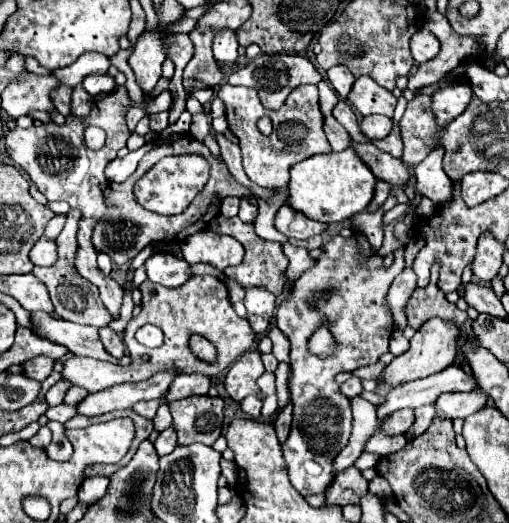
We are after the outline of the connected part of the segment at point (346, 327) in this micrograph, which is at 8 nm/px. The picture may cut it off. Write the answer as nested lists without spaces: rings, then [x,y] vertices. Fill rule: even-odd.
[[[354,233],[348,239],[336,235],[324,245],[316,267],[300,275],[296,291],[276,311],[276,325],[292,343],[290,393],[294,419],[288,439],[282,443],[282,455],[290,471],[290,483],[300,495],[324,493],[334,481],[332,459],[346,447],[352,425],[350,399],[342,395],[336,375],[376,363],[388,351],[394,319],[386,293],[400,271],[402,267],[384,267],[382,257],[372,249],[364,233]],[[324,323],[332,333],[336,351],[328,357],[318,357],[308,351],[308,339]]]

